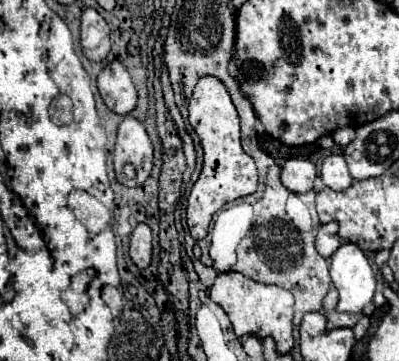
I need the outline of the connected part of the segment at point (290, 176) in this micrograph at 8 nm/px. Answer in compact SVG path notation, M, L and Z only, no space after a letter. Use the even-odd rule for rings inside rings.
M293 157L281 169L283 185L293 193L307 193L313 189L313 181L317 177L317 169L311 161Z

